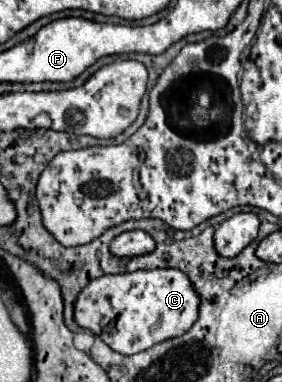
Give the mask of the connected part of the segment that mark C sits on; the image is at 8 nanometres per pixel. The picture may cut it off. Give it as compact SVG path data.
M176 268L100 276L78 294L74 306L76 324L92 330L120 354L138 354L158 342L182 336L198 320L198 314L200 296L190 278Z

